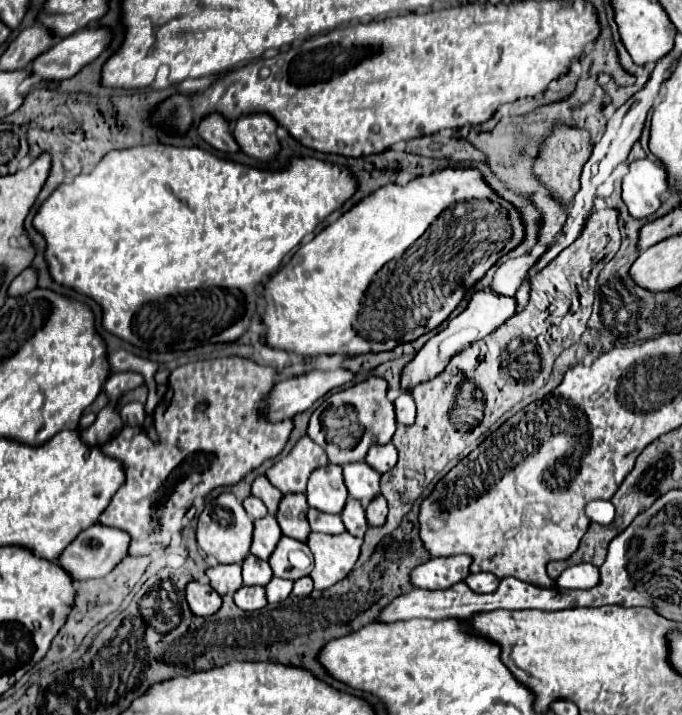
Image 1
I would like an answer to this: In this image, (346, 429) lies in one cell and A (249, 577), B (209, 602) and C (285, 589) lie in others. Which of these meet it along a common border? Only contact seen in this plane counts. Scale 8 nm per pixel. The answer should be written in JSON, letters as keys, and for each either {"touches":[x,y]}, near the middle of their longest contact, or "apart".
{"A":"apart","B":"apart","C":"apart"}

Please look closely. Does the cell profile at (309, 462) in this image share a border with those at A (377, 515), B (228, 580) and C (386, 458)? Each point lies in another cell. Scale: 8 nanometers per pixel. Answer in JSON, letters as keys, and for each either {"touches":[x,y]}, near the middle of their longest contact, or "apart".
{"A":"apart","B":"apart","C":"apart"}

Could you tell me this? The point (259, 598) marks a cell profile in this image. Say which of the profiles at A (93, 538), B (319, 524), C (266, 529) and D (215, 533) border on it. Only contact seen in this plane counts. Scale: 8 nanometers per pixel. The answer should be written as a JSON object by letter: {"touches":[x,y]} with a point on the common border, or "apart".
{"A":"apart","B":"apart","C":"apart","D":"apart"}

